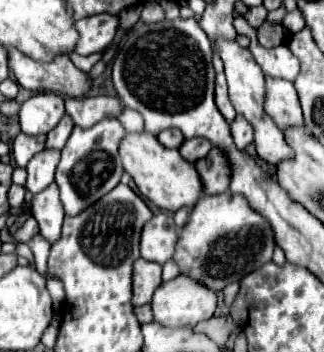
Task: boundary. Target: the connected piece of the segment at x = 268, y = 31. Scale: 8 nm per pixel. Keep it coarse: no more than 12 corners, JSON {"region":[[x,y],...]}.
{"region":[[281,24],[257,28],[259,44],[275,48],[283,42],[285,30]]}

